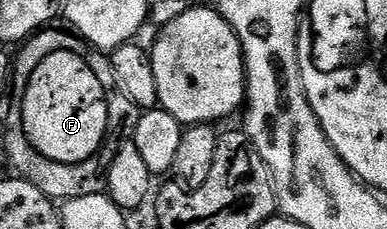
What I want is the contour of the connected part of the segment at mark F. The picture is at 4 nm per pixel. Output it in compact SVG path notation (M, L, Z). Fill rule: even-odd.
M70 51L51 53L34 73L22 101L22 125L31 145L43 157L66 165L85 165L106 142L108 98L87 61Z

